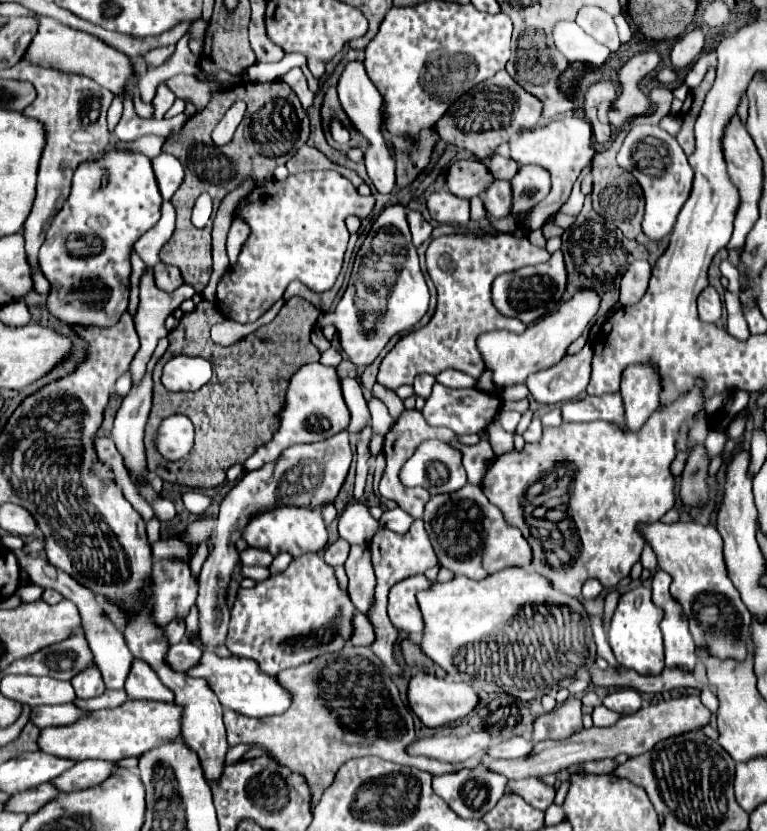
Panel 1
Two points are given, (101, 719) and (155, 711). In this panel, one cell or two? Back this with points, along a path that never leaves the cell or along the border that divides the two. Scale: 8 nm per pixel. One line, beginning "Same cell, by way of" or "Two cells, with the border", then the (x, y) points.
Same cell, by way of (154, 717)

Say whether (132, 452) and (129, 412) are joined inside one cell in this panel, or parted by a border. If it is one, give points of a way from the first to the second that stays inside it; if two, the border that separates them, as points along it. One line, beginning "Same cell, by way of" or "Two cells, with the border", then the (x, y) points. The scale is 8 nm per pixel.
Same cell, by way of (132, 432)

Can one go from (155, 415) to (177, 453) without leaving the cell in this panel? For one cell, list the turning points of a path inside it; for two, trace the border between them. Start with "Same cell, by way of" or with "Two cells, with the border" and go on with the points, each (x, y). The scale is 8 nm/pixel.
Two cells, with the border (164, 461), (154, 445), (154, 437), (162, 419), (165, 419), (168, 415), (178, 414), (185, 415), (190, 420)

